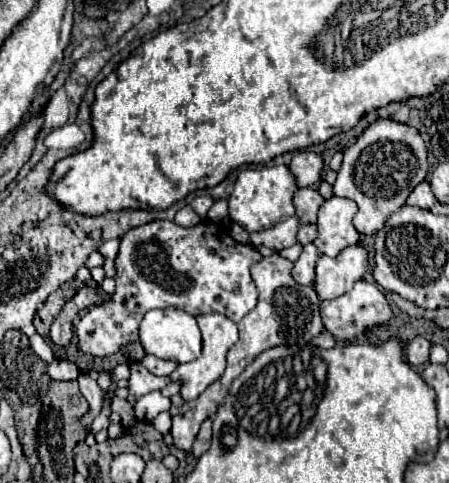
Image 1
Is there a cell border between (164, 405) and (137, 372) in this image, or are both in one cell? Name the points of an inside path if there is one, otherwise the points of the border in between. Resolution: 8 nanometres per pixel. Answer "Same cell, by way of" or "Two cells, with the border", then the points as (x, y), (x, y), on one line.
Two cells, with the border (133, 404), (136, 403), (136, 401), (139, 398), (142, 398), (144, 395), (150, 394), (152, 391), (162, 392)

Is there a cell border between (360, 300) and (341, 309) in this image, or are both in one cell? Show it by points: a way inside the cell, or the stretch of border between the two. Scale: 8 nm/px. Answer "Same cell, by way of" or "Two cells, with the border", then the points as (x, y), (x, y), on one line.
Same cell, by way of (351, 308)

